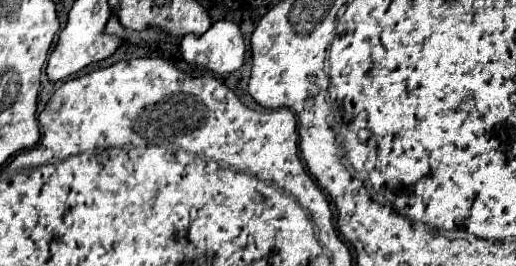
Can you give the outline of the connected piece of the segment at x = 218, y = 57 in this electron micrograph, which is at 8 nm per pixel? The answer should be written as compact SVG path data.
M217 21L203 35L185 35L181 53L185 61L217 75L237 71L245 63L245 41L241 27L233 21Z

